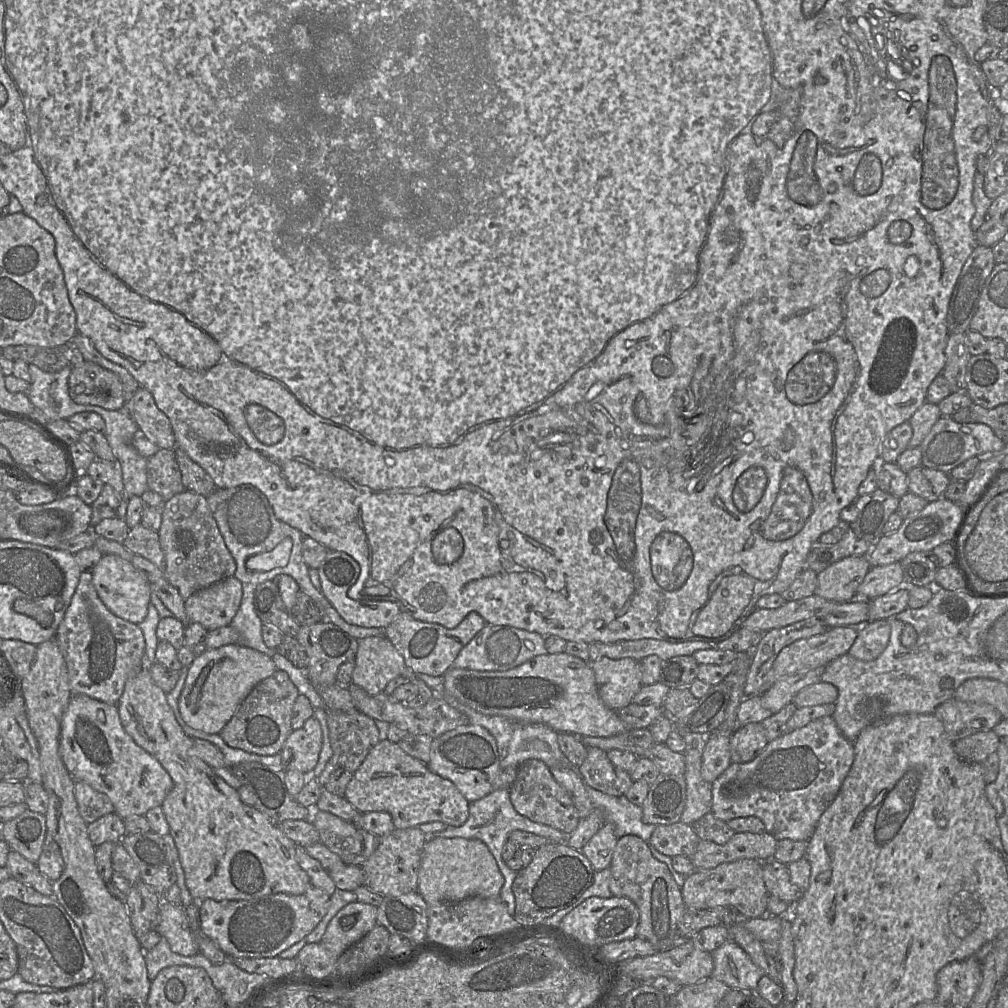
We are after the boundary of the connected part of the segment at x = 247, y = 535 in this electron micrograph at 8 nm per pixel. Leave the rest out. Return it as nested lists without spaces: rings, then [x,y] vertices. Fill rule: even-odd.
[[[242,484],[231,488],[217,489],[207,497],[207,502],[225,544],[235,560],[236,570],[233,576],[242,584],[243,593],[240,607],[230,624],[238,633],[237,644],[260,651],[269,657],[276,653],[276,649],[267,647],[263,641],[263,622],[254,609],[254,593],[259,584],[272,580],[280,574],[290,575],[299,585],[299,590],[313,599],[321,611],[324,622],[337,625],[358,640],[383,635],[382,629],[358,626],[345,621],[322,591],[314,587],[309,577],[309,567],[302,556],[302,533],[275,516],[268,499],[257,487],[251,484]]]

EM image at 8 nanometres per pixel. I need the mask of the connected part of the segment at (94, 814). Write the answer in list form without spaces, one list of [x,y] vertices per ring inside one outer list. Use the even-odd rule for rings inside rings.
[[[75,781],[74,796],[78,811],[86,824],[90,824],[100,817],[115,811],[107,795],[95,790],[85,782]]]

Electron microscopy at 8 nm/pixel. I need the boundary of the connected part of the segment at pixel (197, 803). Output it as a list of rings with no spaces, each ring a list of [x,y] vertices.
[[[149,666],[127,680],[117,708],[125,731],[160,762],[173,781],[173,788],[161,808],[178,850],[186,886],[195,901],[258,900],[277,893],[301,895],[312,886],[310,877],[296,861],[297,844],[267,816],[255,807],[244,804],[237,790],[194,754],[192,739],[196,738],[186,735],[177,722],[168,704],[167,694],[153,682]]]

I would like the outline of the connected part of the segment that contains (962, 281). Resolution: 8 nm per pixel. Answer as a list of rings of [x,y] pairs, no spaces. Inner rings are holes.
[[[977,245],[966,260],[949,301],[947,327],[950,334],[970,330],[984,284],[995,265],[992,247],[982,245]]]

